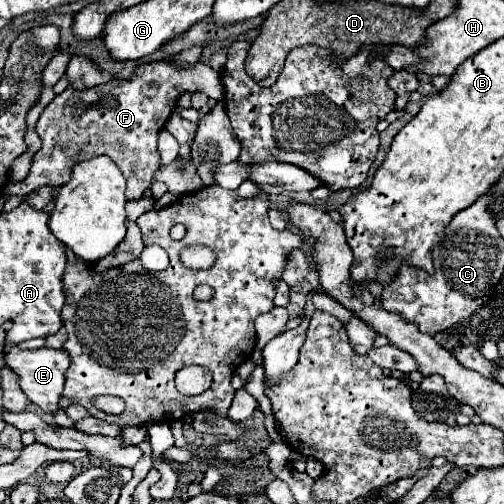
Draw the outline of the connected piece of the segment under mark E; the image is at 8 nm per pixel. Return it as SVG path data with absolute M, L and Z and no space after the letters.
M12 345L6 353L6 365L18 373L20 377L20 387L28 395L32 403L36 403L42 411L54 415L60 409L60 399L62 399L62 389L64 389L64 373L70 365L70 355L64 349L50 349L50 347L40 347L40 349L20 349Z

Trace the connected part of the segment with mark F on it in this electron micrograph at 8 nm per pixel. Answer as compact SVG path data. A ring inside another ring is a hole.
M152 61L136 69L132 81L96 85L92 89L66 89L56 95L54 101L44 109L36 123L36 133L42 141L40 151L32 157L32 167L26 179L18 183L8 183L4 189L4 199L26 197L42 185L60 187L66 185L76 163L86 159L106 155L110 157L128 181L126 197L140 199L150 187L154 171L160 167L160 155L156 149L158 133L164 129L184 91L204 91L210 99L220 101L224 97L224 87L220 73L204 63L196 63L184 69L176 69L168 61Z

